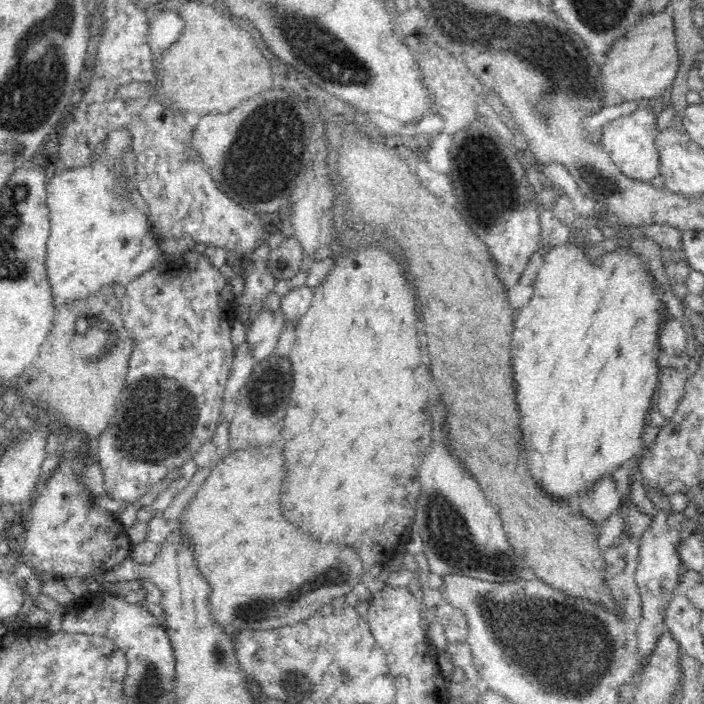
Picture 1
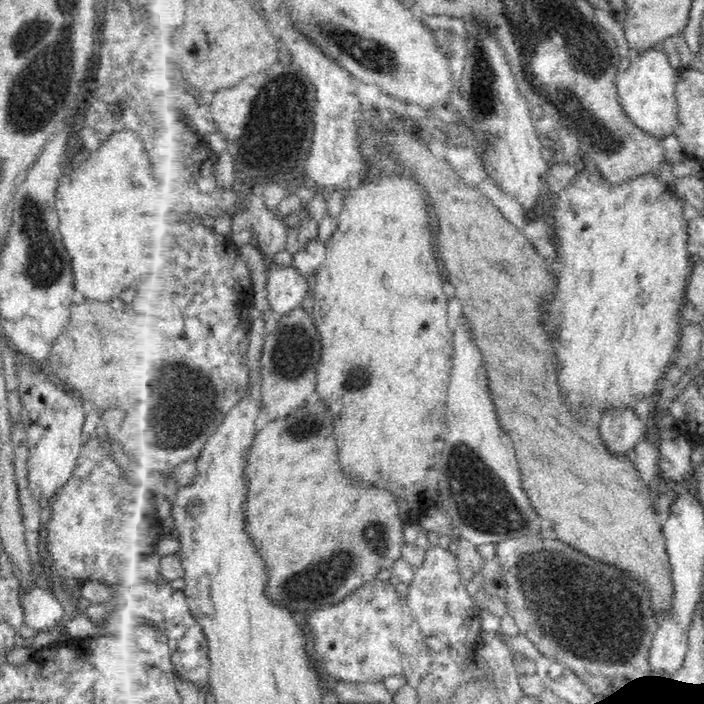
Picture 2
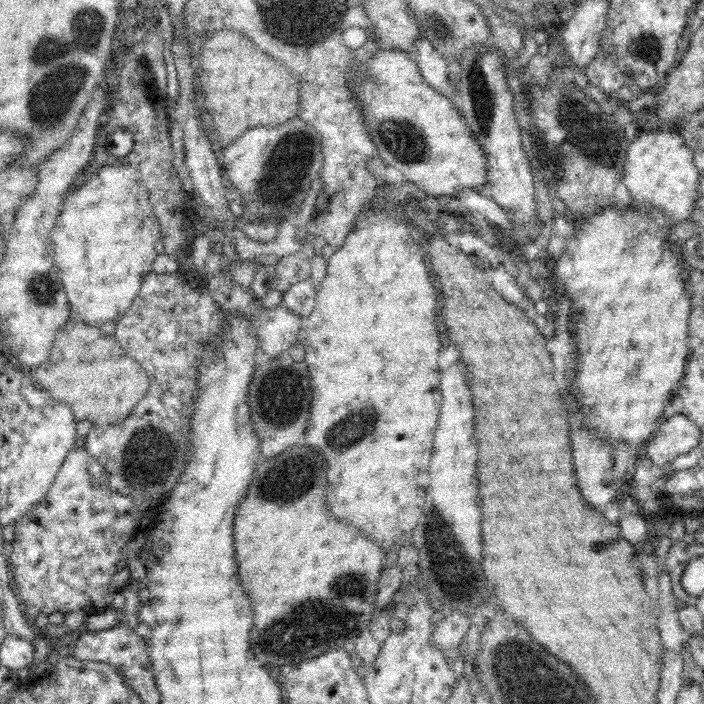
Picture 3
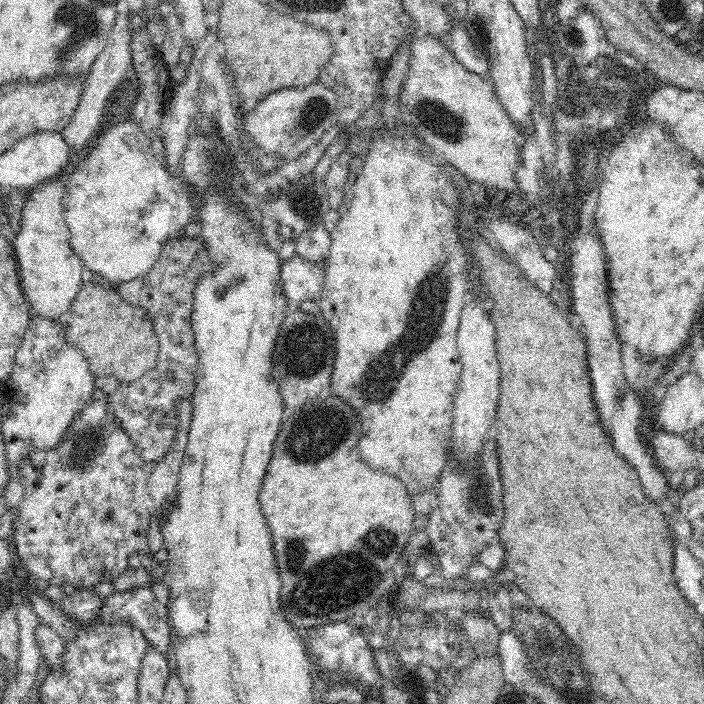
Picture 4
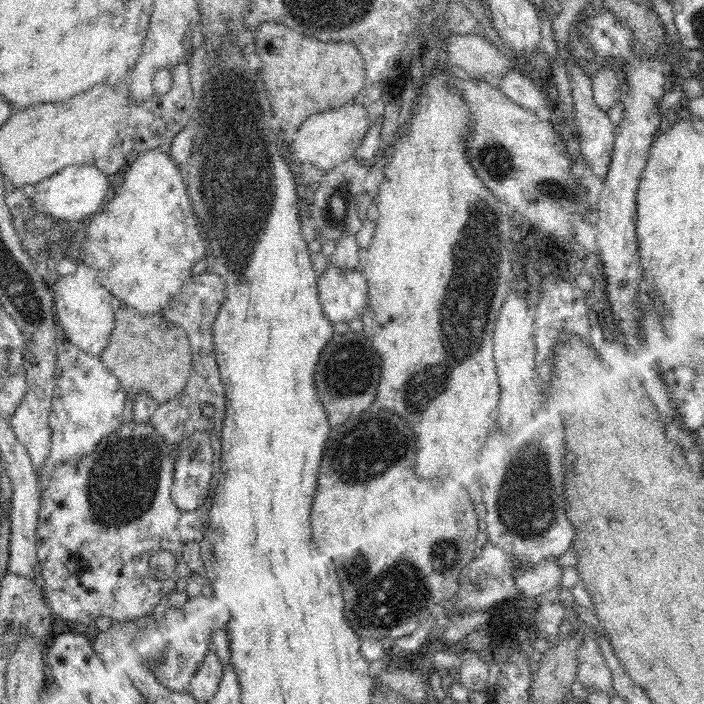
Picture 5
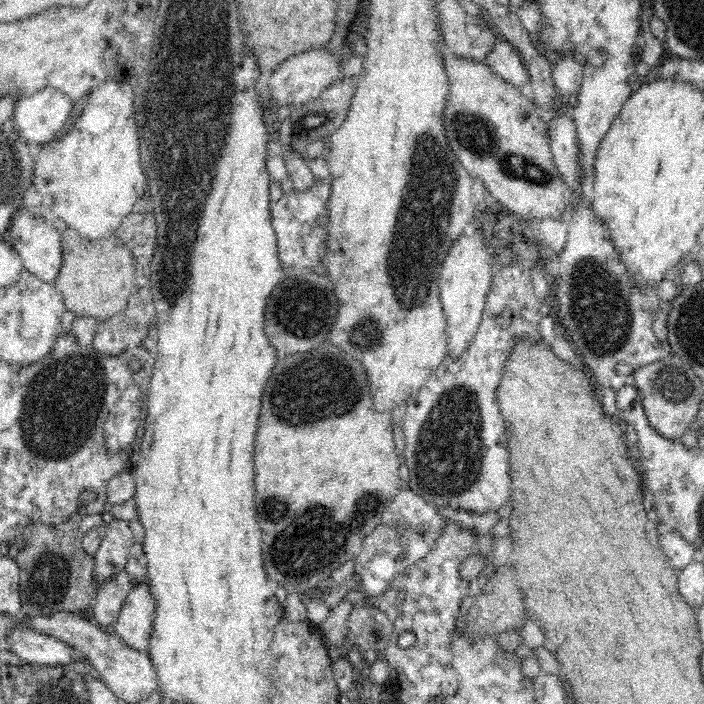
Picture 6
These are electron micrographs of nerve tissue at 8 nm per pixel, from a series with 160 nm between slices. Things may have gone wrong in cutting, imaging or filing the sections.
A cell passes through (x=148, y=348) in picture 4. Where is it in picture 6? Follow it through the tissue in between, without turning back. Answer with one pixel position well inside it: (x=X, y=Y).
(x=96, y=278)

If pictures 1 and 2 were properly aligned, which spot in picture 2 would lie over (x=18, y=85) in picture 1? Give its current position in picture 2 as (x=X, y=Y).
(x=13, y=92)

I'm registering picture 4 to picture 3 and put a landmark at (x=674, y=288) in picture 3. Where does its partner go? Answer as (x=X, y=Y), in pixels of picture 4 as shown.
(x=681, y=248)

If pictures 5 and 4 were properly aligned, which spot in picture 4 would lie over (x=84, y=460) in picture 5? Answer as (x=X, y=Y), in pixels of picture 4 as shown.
(x=52, y=423)

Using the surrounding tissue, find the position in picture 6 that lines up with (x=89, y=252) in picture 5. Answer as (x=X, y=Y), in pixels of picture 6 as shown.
(x=35, y=180)

